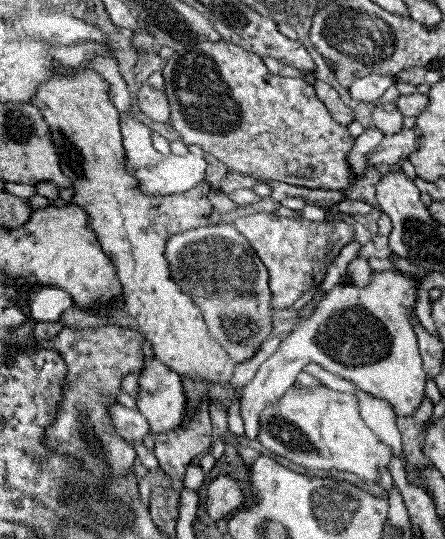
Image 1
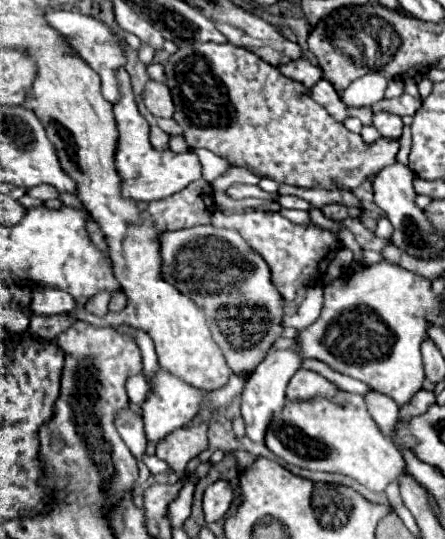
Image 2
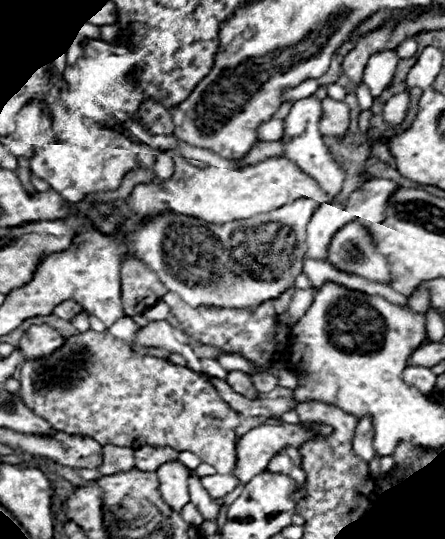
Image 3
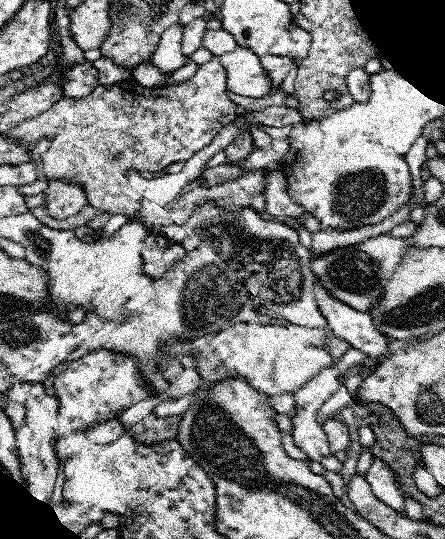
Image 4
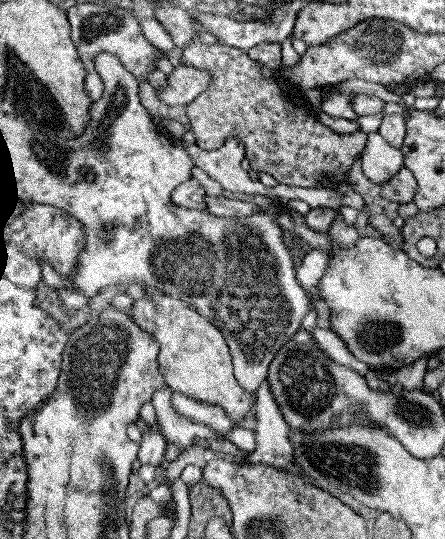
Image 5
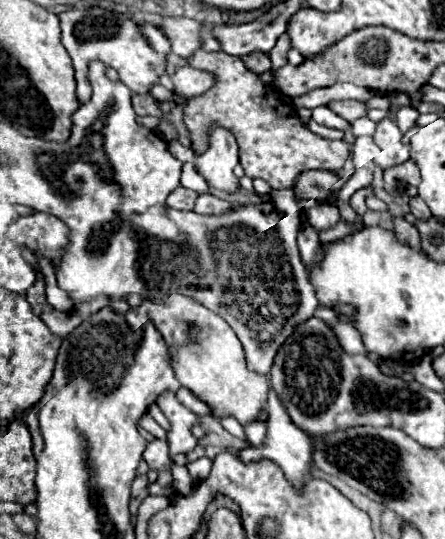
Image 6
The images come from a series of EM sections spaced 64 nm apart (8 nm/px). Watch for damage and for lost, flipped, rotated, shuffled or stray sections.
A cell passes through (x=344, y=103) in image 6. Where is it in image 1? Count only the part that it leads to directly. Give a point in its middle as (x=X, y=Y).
(x=409, y=106)

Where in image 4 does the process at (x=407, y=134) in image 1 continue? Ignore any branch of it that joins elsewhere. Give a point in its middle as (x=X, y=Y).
(x=94, y=143)

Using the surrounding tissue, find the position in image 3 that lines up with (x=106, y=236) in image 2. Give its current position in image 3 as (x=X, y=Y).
(x=106, y=204)

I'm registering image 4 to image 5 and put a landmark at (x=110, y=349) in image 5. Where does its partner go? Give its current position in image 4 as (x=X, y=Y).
(x=217, y=415)

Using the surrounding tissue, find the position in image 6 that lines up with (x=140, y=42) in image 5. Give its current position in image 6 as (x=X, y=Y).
(x=132, y=48)

